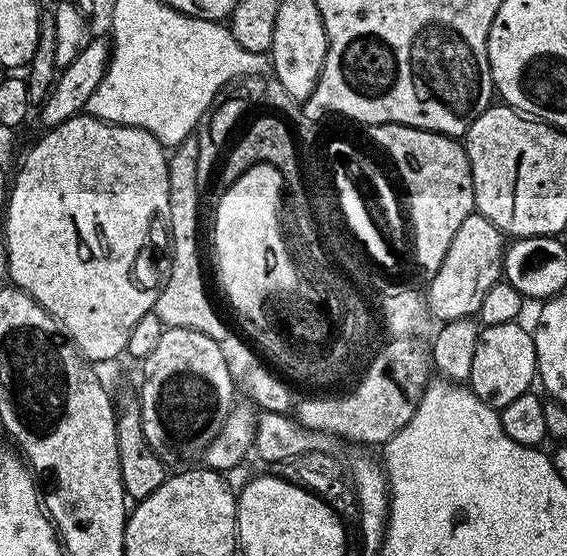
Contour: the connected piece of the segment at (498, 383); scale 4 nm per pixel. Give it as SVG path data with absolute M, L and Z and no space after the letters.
M520 322L490 325L479 329L474 346L474 362L467 378L470 391L483 404L490 404L499 410L506 407L514 398L533 387L538 376L536 367L536 347L532 332L524 329Z

